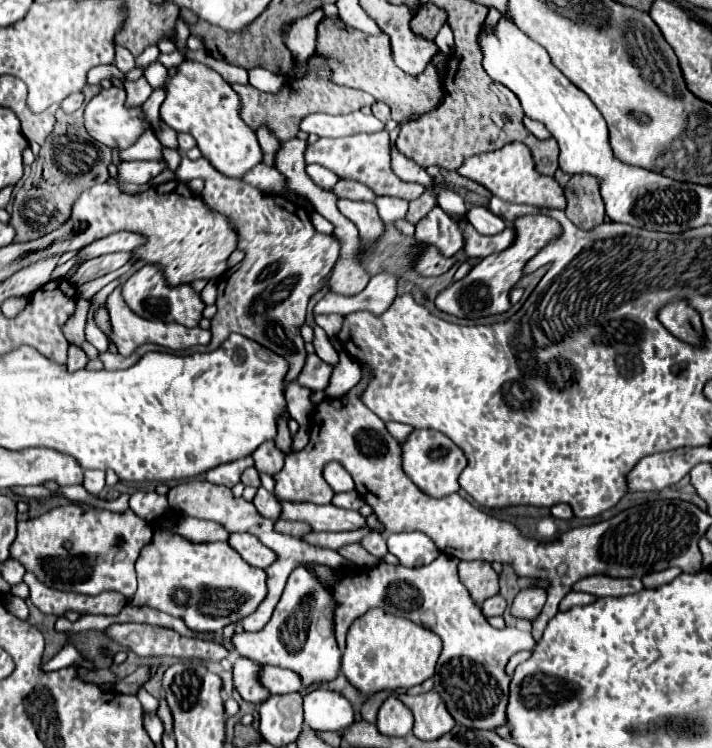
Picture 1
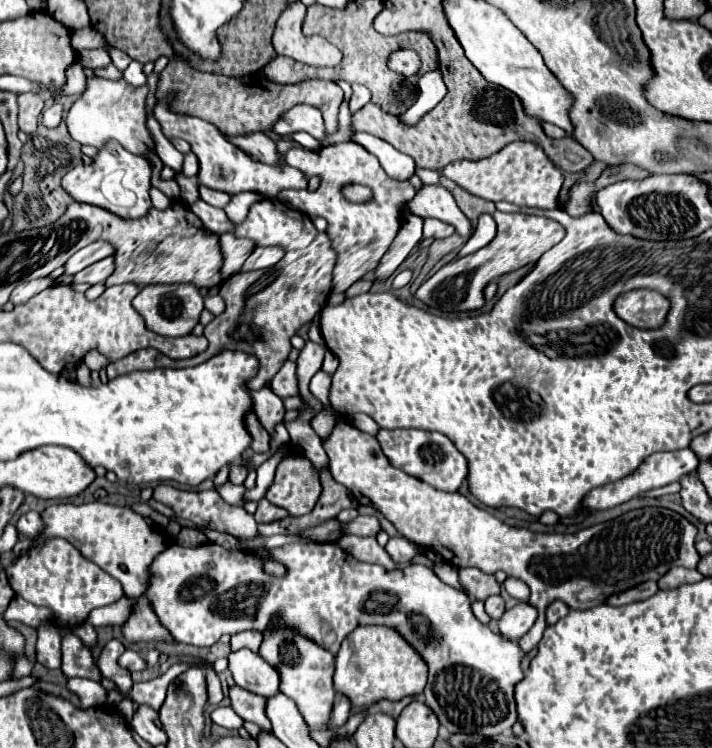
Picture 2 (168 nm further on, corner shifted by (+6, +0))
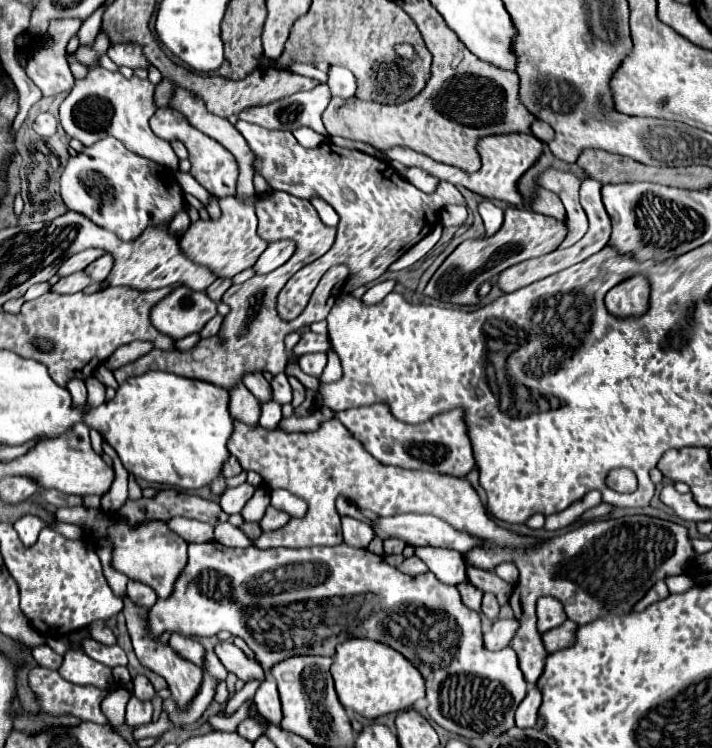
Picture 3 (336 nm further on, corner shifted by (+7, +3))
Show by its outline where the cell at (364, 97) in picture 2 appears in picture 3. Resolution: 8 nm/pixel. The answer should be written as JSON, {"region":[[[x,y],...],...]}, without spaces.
{"region":[[[330,66],[328,86],[330,86],[332,94],[340,96],[340,98],[352,98],[356,94],[354,74],[342,66]]]}

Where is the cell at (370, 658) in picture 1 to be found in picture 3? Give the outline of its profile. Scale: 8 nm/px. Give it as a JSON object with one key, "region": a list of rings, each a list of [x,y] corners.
{"region":[[[354,638],[338,644],[330,672],[342,706],[364,718],[408,710],[418,698],[424,698],[422,674],[400,652],[376,640]]]}

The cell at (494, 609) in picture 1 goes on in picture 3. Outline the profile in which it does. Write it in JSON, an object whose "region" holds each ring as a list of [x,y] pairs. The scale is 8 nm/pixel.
{"region":[[[484,594],[484,600],[482,600],[482,612],[484,612],[484,616],[488,616],[490,620],[496,620],[496,618],[498,618],[498,612],[500,612],[500,604],[498,604],[496,596]]]}

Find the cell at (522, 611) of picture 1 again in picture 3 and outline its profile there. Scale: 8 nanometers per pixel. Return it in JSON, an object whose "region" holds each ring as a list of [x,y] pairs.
{"region":[[[510,618],[510,620],[496,620],[490,628],[490,632],[484,636],[484,646],[488,650],[500,650],[504,646],[508,646],[516,634],[518,628],[518,620]]]}

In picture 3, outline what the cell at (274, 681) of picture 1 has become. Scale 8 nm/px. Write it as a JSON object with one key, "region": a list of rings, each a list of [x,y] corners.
{"region":[[[220,642],[220,644],[216,644],[214,652],[222,660],[222,664],[226,666],[226,670],[232,672],[232,674],[236,674],[236,678],[240,678],[242,682],[248,682],[248,680],[264,680],[266,678],[266,672],[258,664],[258,660],[248,658],[232,642]]]}

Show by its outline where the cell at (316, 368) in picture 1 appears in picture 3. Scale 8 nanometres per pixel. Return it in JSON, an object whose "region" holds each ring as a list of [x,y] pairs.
{"region":[[[276,374],[270,382],[272,386],[272,400],[278,402],[278,404],[290,404],[292,402],[292,388],[288,384],[288,378],[286,374]]]}

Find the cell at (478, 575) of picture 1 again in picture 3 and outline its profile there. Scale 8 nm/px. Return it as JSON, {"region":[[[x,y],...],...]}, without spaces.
{"region":[[[468,566],[468,570],[466,570],[466,572],[468,572],[468,580],[470,580],[478,590],[496,594],[496,598],[498,598],[498,602],[500,602],[500,604],[508,602],[510,592],[512,592],[512,586],[510,586],[510,584],[506,584],[504,580],[500,580],[494,572],[478,570],[478,568],[472,568],[472,566]]]}

